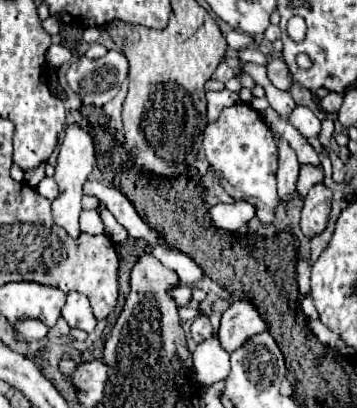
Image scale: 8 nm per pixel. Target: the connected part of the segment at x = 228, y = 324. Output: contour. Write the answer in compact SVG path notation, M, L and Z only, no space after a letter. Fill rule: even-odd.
M233 301L233 305L221 317L219 343L223 343L223 349L227 353L231 353L243 347L251 335L259 335L265 329L267 325L251 301Z

